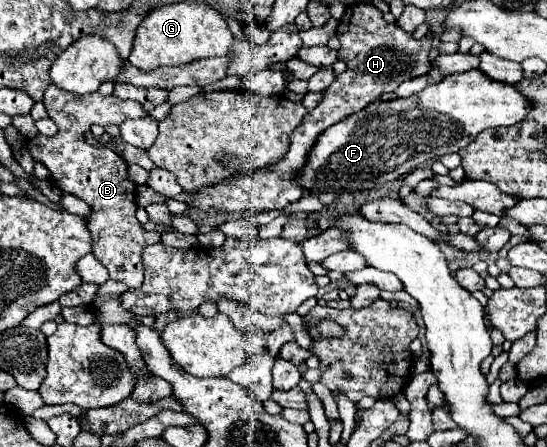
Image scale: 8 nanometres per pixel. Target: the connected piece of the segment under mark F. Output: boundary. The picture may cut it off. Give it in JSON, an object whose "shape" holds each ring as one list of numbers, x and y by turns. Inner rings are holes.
{"shape":[[478,69,448,75,440,83,422,89,410,101,416,107,414,111,420,111,410,113,410,121,406,117,406,103,402,99,392,99,384,103,374,101,366,109,326,129,314,145,308,165,304,167,304,175,300,179,302,187,314,191,314,195,322,191,342,193,374,189,376,185,398,179,420,165,436,161,436,157,444,153,458,153,462,147,472,143,480,131,514,125,530,111,528,99,512,85,498,83,488,75,482,75]]}

